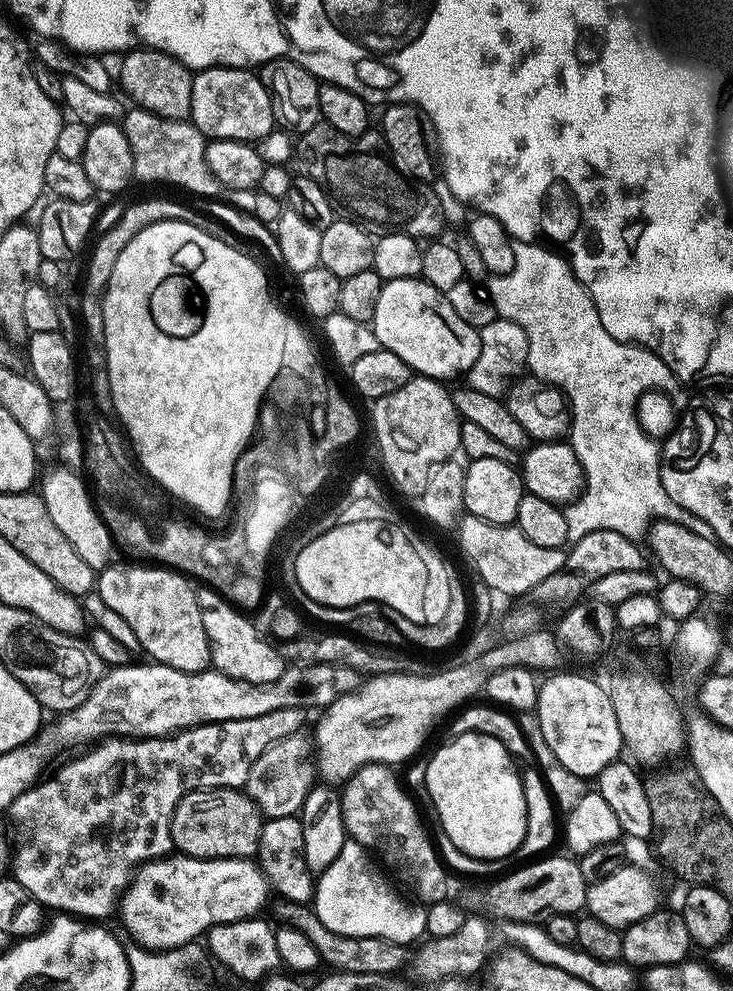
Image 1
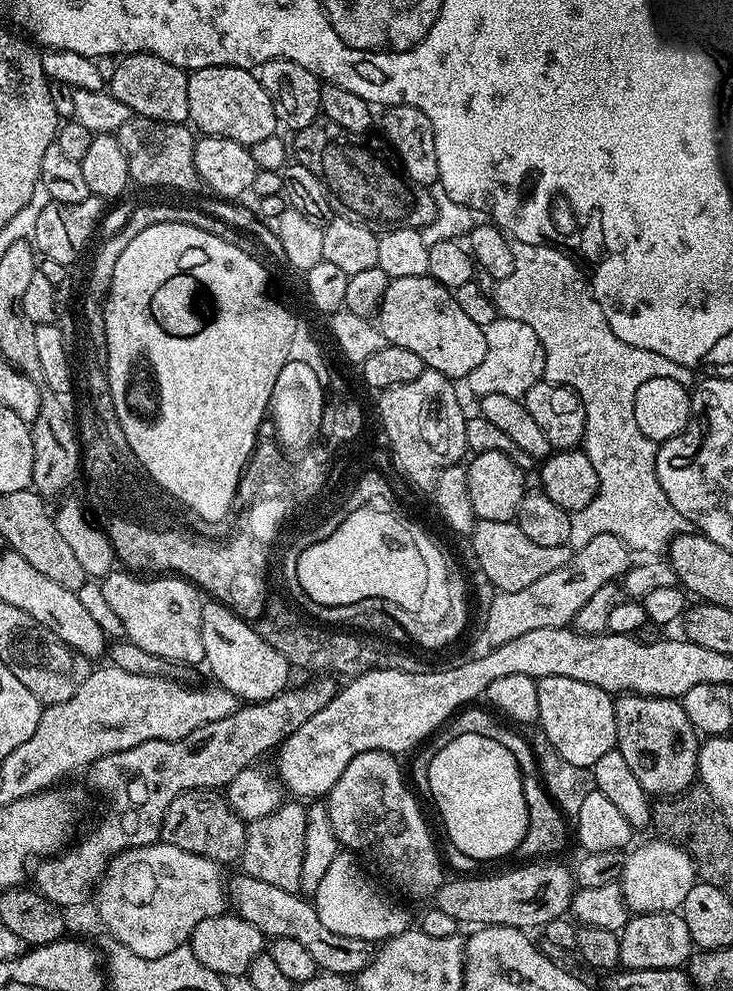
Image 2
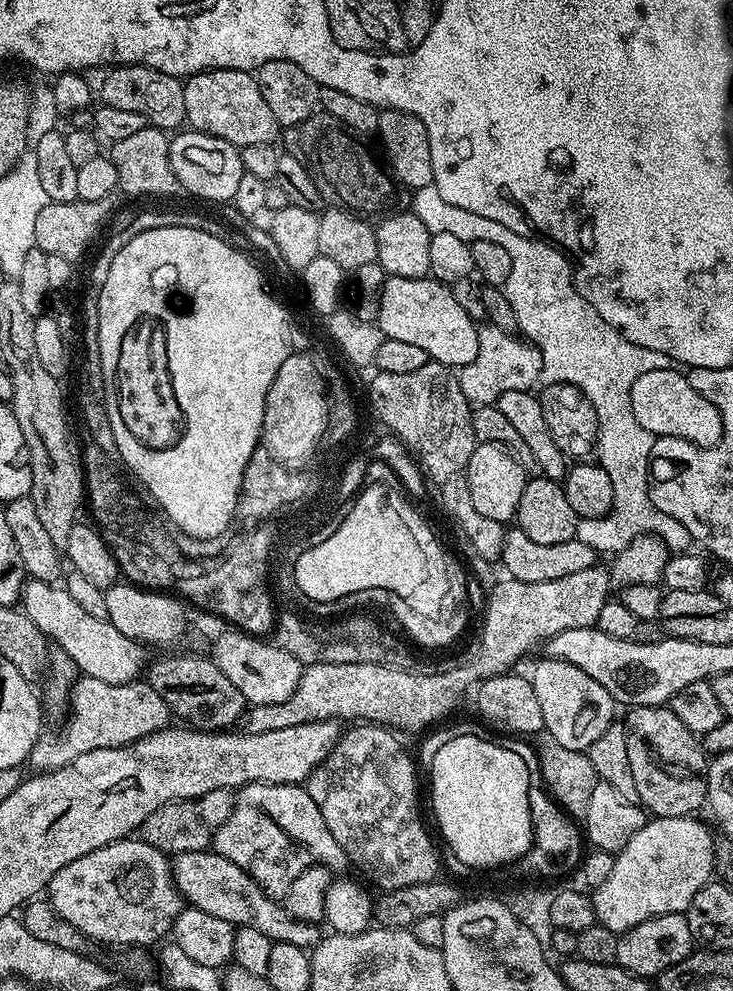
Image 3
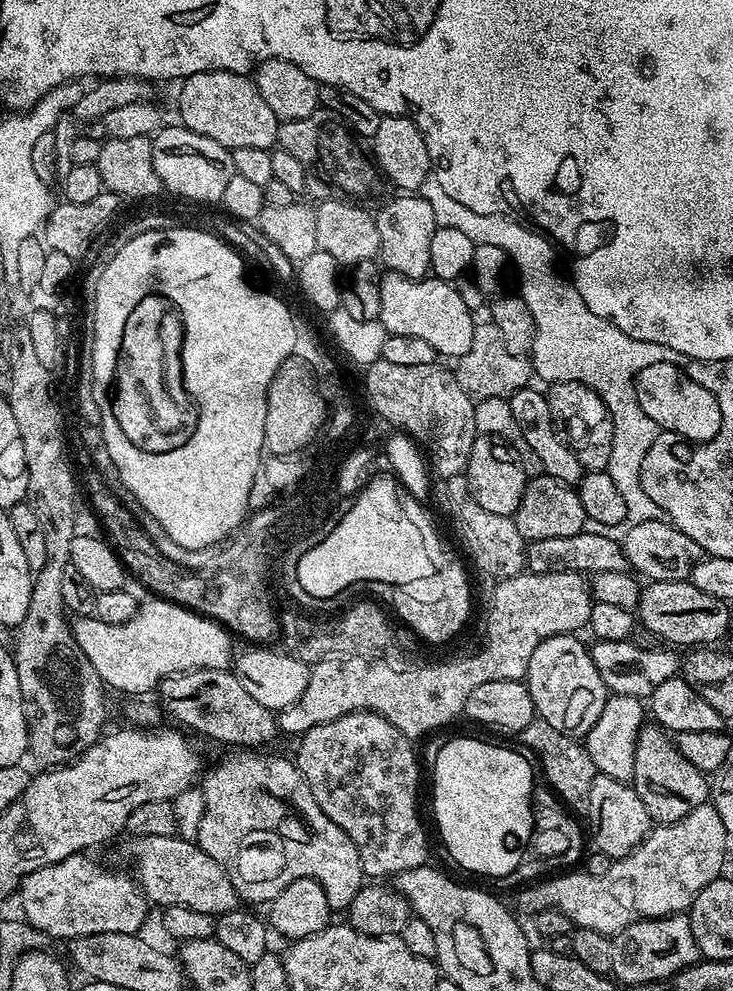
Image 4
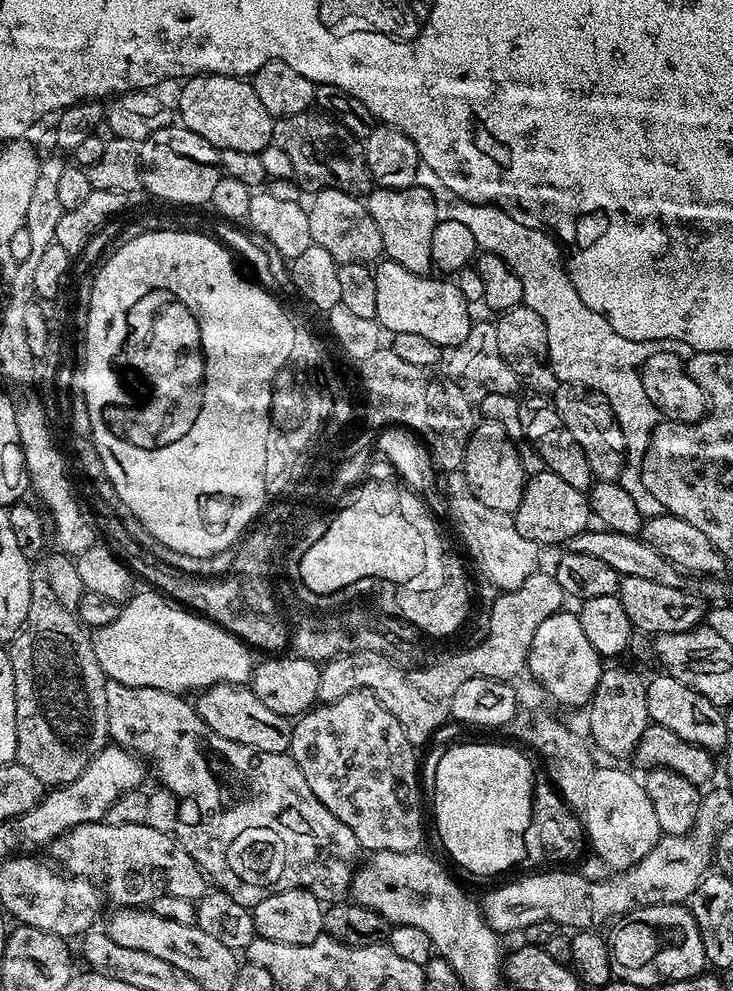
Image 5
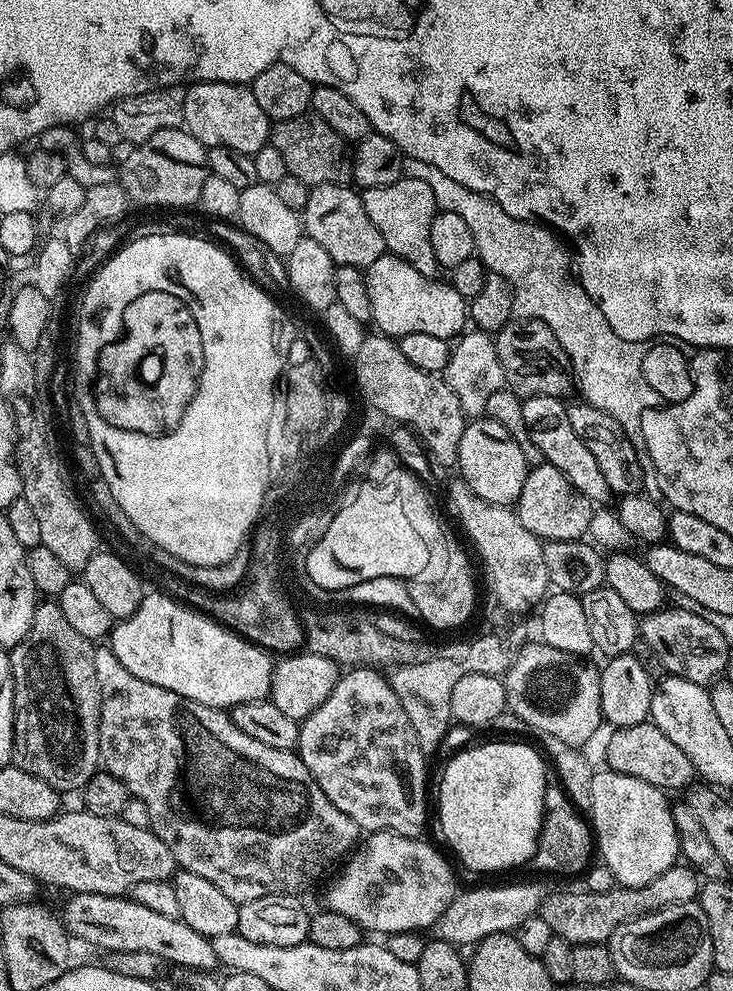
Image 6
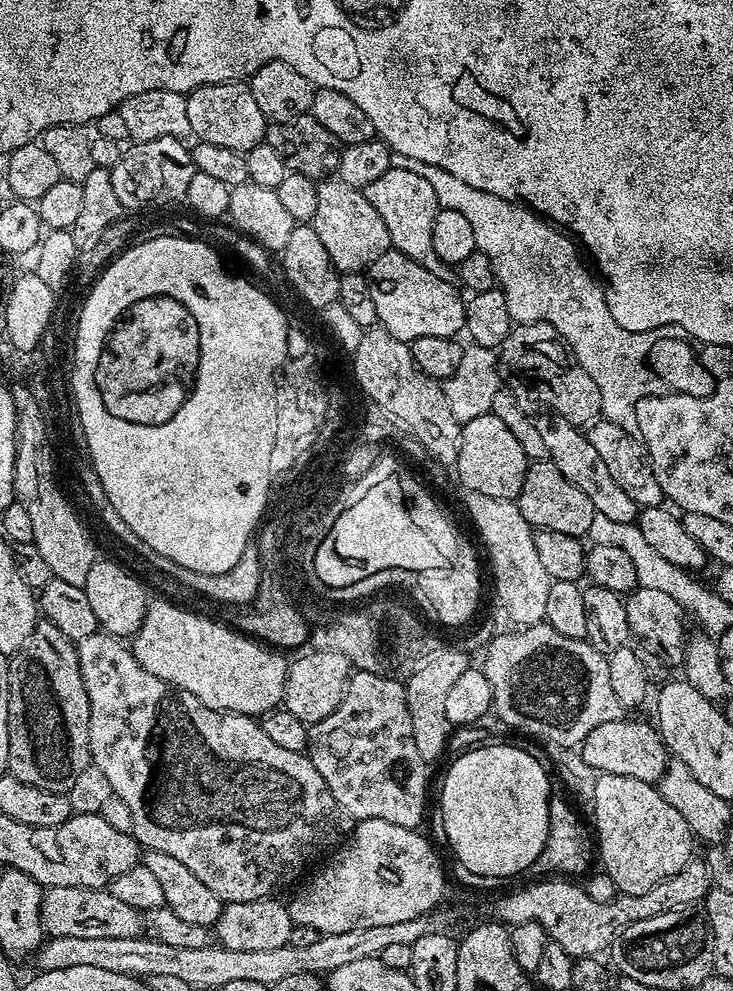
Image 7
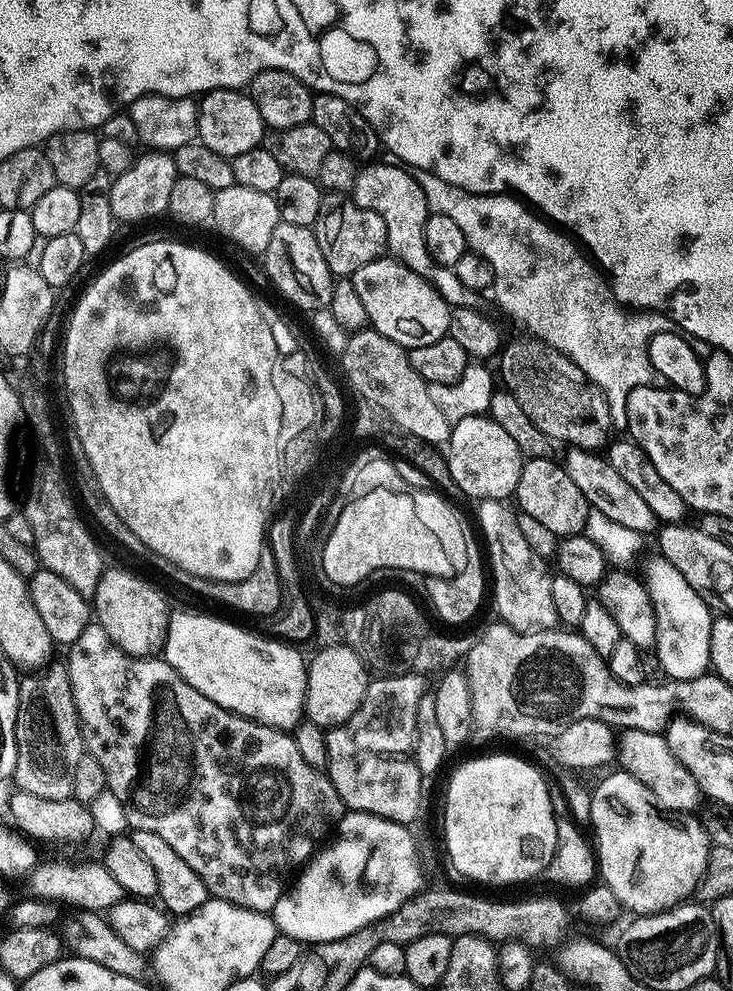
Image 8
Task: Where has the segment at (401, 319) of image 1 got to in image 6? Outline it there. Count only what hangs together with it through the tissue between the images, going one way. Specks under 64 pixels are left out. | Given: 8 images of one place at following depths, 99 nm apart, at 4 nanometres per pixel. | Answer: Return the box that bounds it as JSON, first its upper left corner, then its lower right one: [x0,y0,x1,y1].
[364,254,470,341]

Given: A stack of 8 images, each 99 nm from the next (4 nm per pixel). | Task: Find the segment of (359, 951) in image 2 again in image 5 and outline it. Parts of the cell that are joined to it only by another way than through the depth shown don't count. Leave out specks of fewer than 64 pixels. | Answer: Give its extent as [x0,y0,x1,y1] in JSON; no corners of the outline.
[50,822,210,906]

